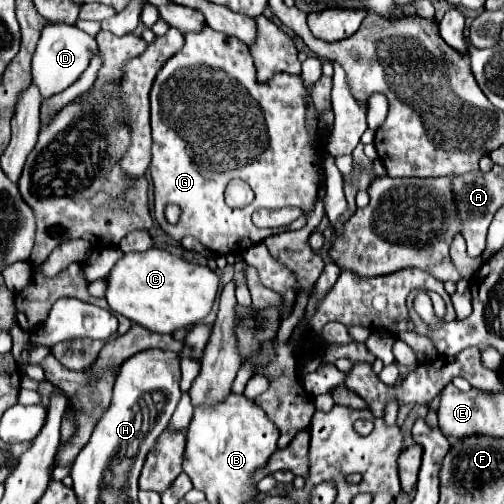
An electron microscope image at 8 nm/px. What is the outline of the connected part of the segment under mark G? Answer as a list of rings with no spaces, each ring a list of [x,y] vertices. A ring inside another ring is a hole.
[[[204,27],[200,33],[186,33],[184,37],[186,43],[182,51],[168,59],[168,63],[160,69],[150,91],[154,139],[150,175],[154,183],[156,221],[176,241],[192,235],[216,255],[244,255],[252,245],[262,243],[268,235],[302,229],[306,225],[306,213],[316,203],[322,157],[318,149],[310,147],[306,135],[306,89],[302,77],[284,73],[274,75],[268,83],[258,83],[250,49],[236,37],[212,31],[210,27]],[[230,179],[242,179],[252,187],[254,203],[246,209],[230,209],[224,203],[224,189]],[[168,203],[182,207],[182,217],[176,225],[170,225],[164,219],[164,207]],[[288,205],[302,209],[304,215],[278,229],[258,229],[252,223],[252,213],[256,209],[280,209]]]

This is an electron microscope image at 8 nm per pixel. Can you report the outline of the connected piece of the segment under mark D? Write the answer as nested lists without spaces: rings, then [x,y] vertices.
[[[57,23],[46,25],[40,33],[40,41],[32,59],[32,81],[40,89],[42,97],[48,99],[54,93],[64,91],[68,85],[72,85],[88,67],[90,59],[98,50],[95,37],[90,36],[74,25]]]

